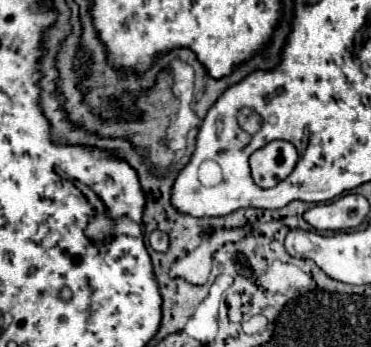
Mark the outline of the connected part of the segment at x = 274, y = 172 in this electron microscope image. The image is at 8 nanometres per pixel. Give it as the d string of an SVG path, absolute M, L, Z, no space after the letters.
M271 141L257 149L251 159L251 175L259 187L275 187L297 163L297 149L289 141Z

